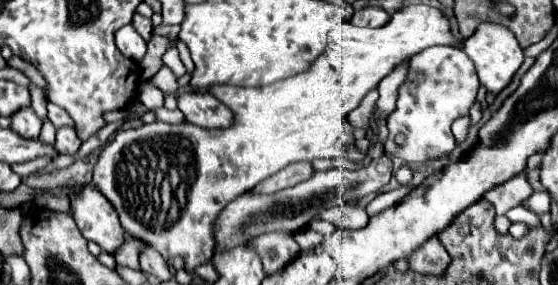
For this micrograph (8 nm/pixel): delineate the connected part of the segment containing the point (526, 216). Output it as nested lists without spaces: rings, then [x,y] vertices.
[[[514,206],[514,208],[510,208],[510,210],[506,212],[506,216],[508,216],[510,222],[524,222],[524,224],[530,224],[530,228],[534,228],[534,226],[540,224],[538,216],[536,216],[534,212],[530,212],[528,208],[524,208],[524,206]]]

